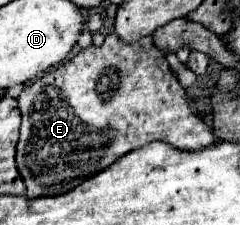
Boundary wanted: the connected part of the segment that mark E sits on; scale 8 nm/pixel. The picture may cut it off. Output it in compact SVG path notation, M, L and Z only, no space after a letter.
M108 35L102 47L90 45L80 49L72 59L52 67L32 85L26 85L18 97L18 109L22 113L22 127L16 163L26 183L28 199L64 193L68 181L98 173L132 149L152 141L166 141L172 147L186 151L196 151L216 141L212 127L196 111L194 101L188 99L186 89L170 71L166 55L154 47L152 37L128 45L116 35Z

